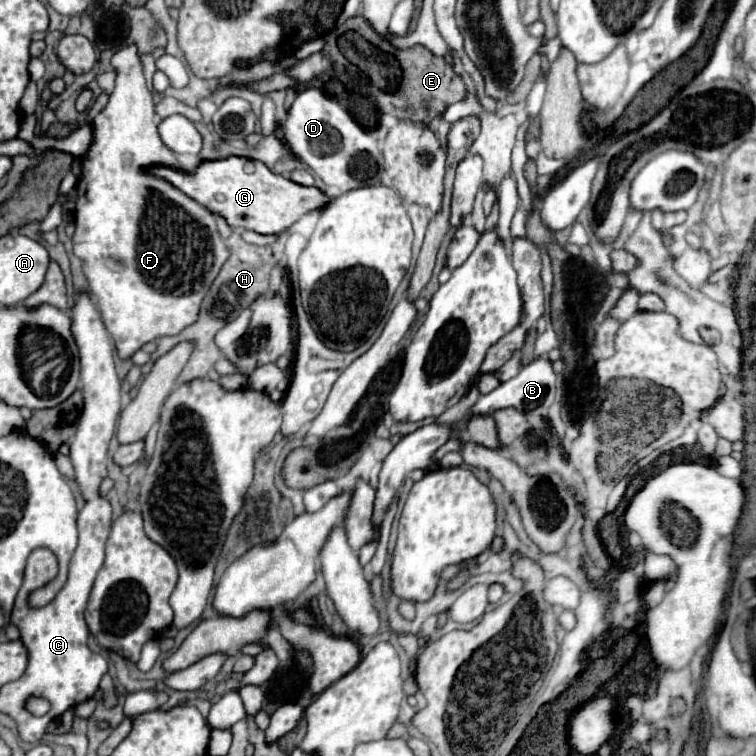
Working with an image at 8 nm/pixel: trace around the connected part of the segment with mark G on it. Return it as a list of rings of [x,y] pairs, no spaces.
[[[228,157],[218,161],[204,161],[194,173],[176,171],[170,167],[150,169],[154,175],[168,179],[188,197],[204,203],[212,213],[222,215],[230,227],[244,227],[260,235],[276,235],[294,225],[304,213],[322,209],[332,199],[318,187],[298,185],[282,175],[272,173],[264,163],[244,157]]]

